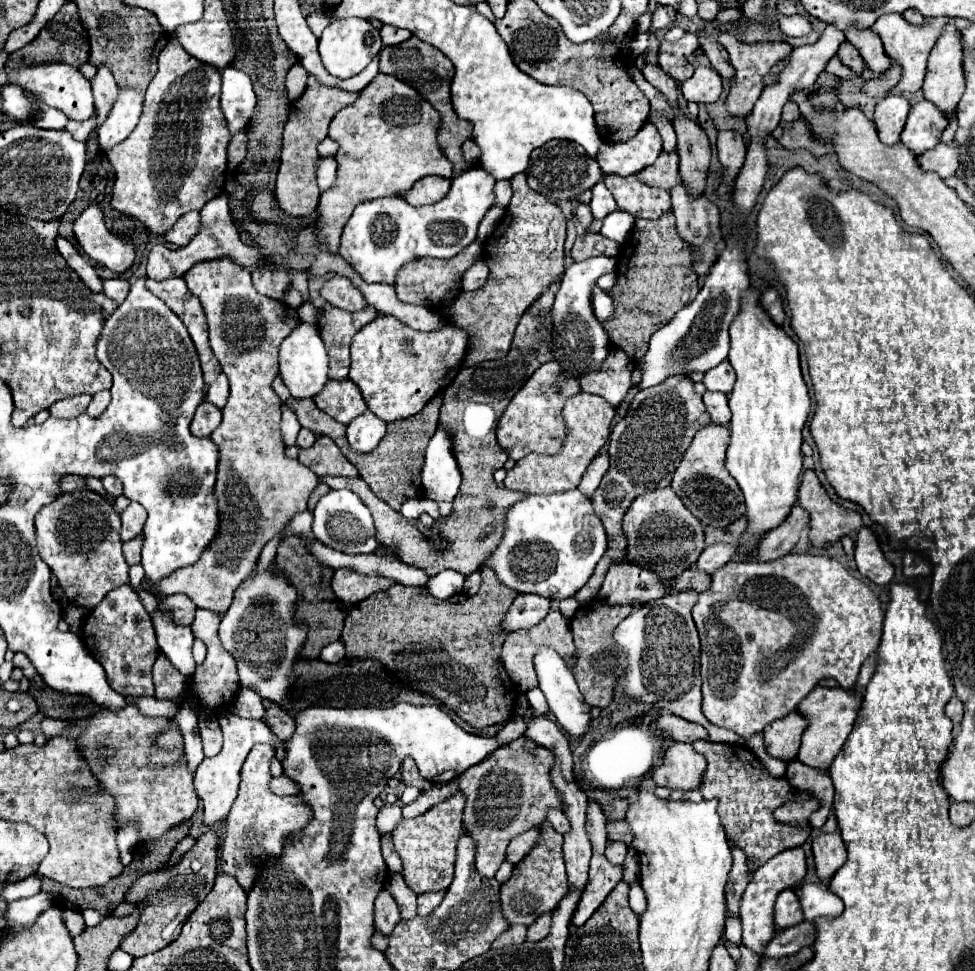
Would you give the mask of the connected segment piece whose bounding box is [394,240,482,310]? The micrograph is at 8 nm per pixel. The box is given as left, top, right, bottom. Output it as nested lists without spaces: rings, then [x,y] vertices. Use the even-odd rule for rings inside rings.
[[[474,240],[468,248],[464,248],[464,252],[456,254],[450,260],[438,260],[438,258],[412,260],[412,262],[404,264],[396,276],[394,286],[396,286],[398,300],[402,300],[406,304],[418,304],[418,306],[424,306],[428,310],[438,310],[438,306],[444,304],[448,292],[460,288],[462,274],[478,260],[482,260],[482,242],[480,240]]]

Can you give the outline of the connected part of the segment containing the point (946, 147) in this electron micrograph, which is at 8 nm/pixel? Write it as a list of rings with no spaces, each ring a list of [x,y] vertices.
[[[938,144],[936,148],[924,152],[918,158],[918,166],[926,172],[936,172],[942,180],[956,176],[958,170],[958,150],[956,144]]]

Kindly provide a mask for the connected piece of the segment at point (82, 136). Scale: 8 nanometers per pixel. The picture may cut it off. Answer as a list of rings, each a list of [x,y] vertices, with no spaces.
[[[92,116],[92,120],[84,120],[84,124],[76,124],[74,120],[70,120],[64,130],[68,130],[76,140],[86,142],[88,134],[90,134],[94,128],[96,128],[96,116]]]

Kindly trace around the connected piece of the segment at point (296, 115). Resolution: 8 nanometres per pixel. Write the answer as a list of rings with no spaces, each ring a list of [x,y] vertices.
[[[308,76],[308,88],[300,100],[292,104],[288,124],[284,128],[284,144],[280,156],[280,172],[276,180],[276,200],[284,212],[292,216],[308,216],[316,210],[320,190],[316,184],[316,146],[328,136],[328,124],[334,114],[354,103],[360,92],[347,92],[336,86],[322,84],[316,76]]]

